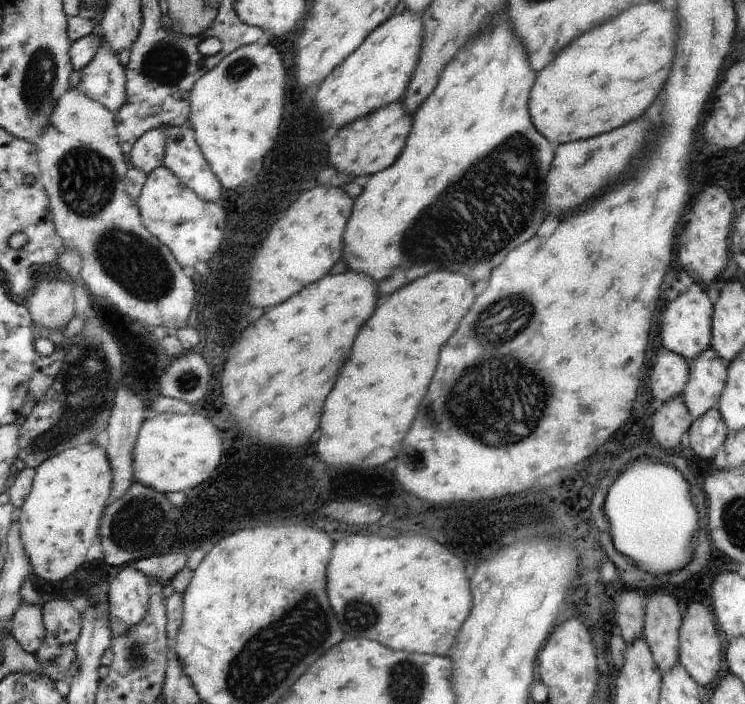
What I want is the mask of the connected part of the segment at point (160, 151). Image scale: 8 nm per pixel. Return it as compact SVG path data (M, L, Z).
M160 127L151 130L139 138L130 153L130 161L134 167L149 174L165 166L169 140L168 128Z

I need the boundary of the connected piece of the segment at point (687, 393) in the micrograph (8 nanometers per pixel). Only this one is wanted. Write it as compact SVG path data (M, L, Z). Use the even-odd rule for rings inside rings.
M709 348L697 359L687 361L689 379L680 395L695 420L709 410L719 409L719 398L726 384L727 364Z

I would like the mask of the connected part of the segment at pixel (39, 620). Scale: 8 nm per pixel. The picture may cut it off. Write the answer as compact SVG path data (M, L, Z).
M23 604L12 619L11 635L26 652L39 653L47 635L42 606Z

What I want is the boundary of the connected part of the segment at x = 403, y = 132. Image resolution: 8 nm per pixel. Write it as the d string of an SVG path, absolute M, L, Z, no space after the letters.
M403 100L386 105L339 130L329 143L331 152L329 162L335 168L345 170L349 174L357 174L357 176L377 174L397 162L397 158L407 146L407 138L413 122L415 118L409 114Z

